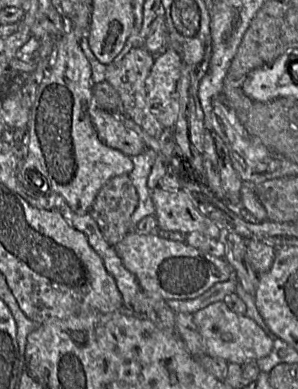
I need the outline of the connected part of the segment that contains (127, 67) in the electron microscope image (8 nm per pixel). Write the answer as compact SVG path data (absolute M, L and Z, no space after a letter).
M144 47L132 48L121 61L107 65L105 81L119 94L125 115L149 136L162 139L167 136L169 131L151 113L146 96L146 79L153 66L154 58L155 56Z

